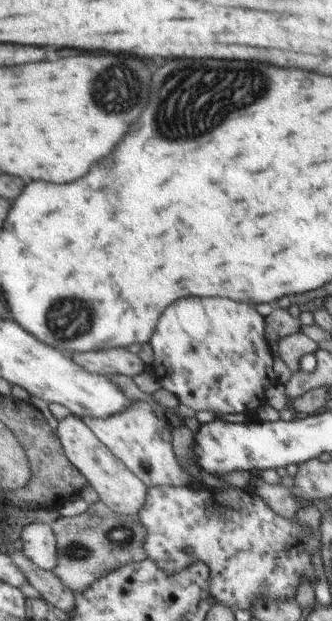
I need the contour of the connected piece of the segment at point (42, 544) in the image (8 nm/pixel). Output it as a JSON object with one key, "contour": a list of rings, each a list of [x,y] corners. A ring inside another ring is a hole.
{"contour":[[[33,523],[22,532],[24,553],[41,569],[55,571],[59,565],[59,547],[54,525]]]}

